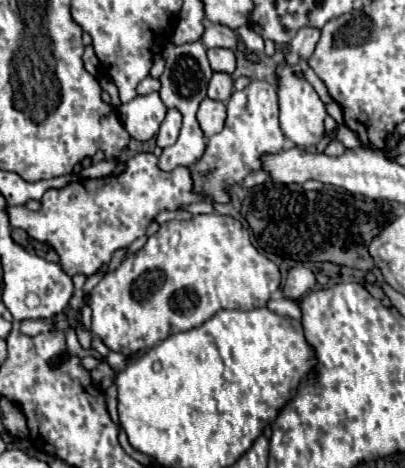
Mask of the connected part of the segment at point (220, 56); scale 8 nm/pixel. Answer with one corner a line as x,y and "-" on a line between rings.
211,48
207,50
209,62
213,72
225,72
225,74
233,74
237,60
235,60
235,52
225,50
225,48

